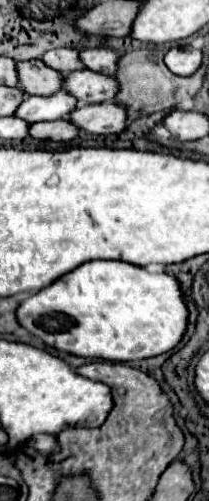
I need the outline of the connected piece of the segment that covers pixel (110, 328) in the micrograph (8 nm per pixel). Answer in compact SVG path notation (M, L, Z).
M92 260L22 300L16 318L34 338L60 352L130 362L170 352L186 332L188 310L178 280L166 272L150 274L126 262Z

